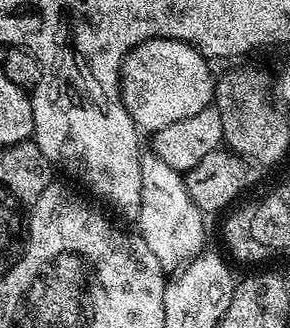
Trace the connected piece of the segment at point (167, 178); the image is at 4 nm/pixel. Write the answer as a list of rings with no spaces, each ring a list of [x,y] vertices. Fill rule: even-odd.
[[[144,151],[141,162],[141,204],[138,231],[165,272],[176,271],[204,251],[205,216],[189,196],[180,171],[170,168],[155,151]]]

